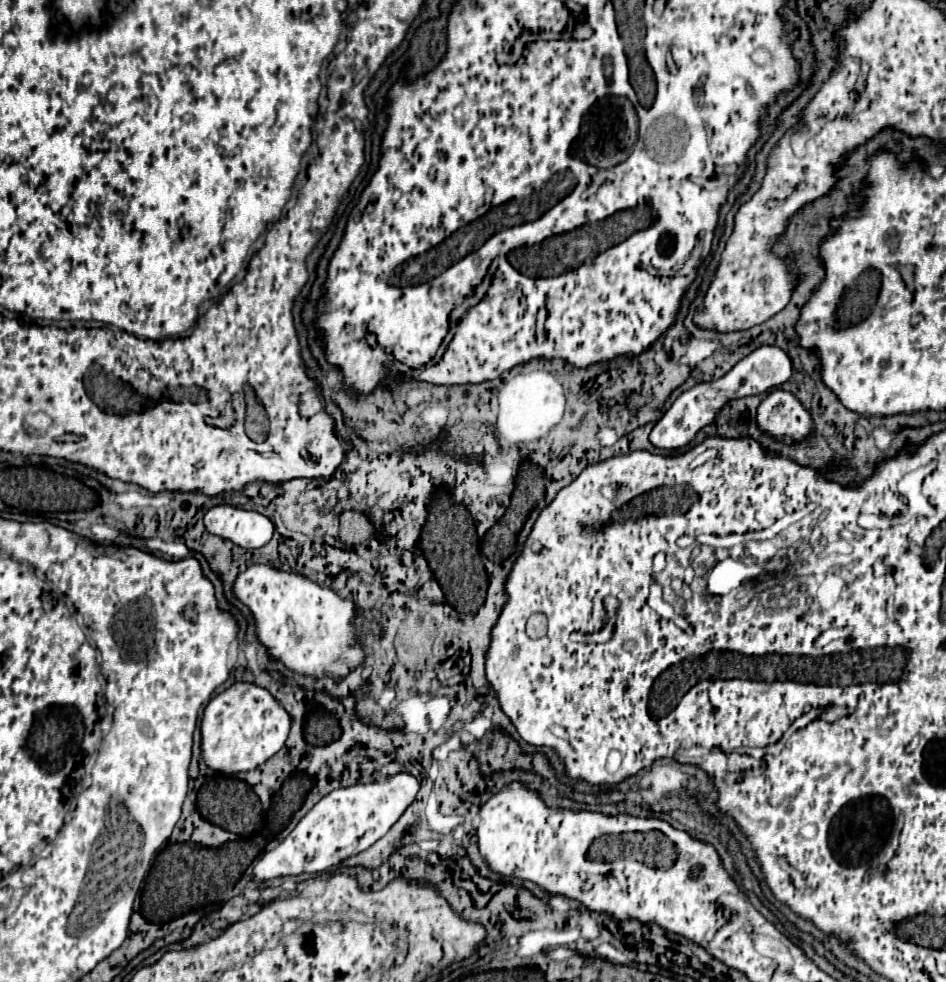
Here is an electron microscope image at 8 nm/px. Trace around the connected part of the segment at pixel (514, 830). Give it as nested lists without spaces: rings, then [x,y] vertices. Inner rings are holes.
[[[514,782],[514,784],[510,784],[510,786],[506,786],[506,788],[502,788],[502,792],[500,792],[500,794],[496,794],[496,796],[492,796],[492,798],[490,798],[490,800],[488,800],[488,802],[486,802],[486,804],[484,804],[484,806],[482,806],[482,810],[480,810],[480,814],[478,814],[478,828],[476,828],[476,834],[478,834],[478,848],[480,848],[480,854],[482,854],[482,858],[484,858],[484,860],[486,860],[486,864],[488,864],[488,868],[490,868],[490,870],[492,870],[492,872],[496,872],[496,874],[500,874],[500,876],[514,876],[514,878],[520,878],[520,880],[530,880],[530,882],[534,882],[534,884],[538,884],[538,886],[540,886],[540,888],[542,888],[542,890],[546,890],[546,892],[548,892],[548,894],[560,894],[560,896],[566,896],[566,898],[572,898],[572,900],[578,900],[578,902],[580,902],[580,904],[584,904],[584,906],[586,906],[586,908],[588,908],[588,910],[590,910],[590,912],[606,912],[606,914],[610,914],[610,916],[612,916],[612,918],[616,918],[616,920],[638,920],[638,922],[654,922],[654,924],[658,924],[658,926],[660,926],[660,928],[664,928],[664,930],[666,930],[666,932],[674,932],[674,934],[680,934],[680,936],[684,936],[684,938],[688,938],[688,940],[692,940],[692,942],[694,942],[694,944],[698,944],[698,946],[702,946],[702,948],[706,948],[706,946],[708,946],[708,942],[710,942],[710,940],[712,940],[712,936],[714,936],[714,934],[716,934],[716,930],[718,930],[718,926],[720,926],[720,924],[722,924],[722,920],[724,920],[724,916],[722,916],[722,914],[720,914],[720,912],[718,912],[718,906],[716,906],[716,900],[718,900],[718,898],[720,898],[720,896],[722,896],[722,894],[726,894],[726,892],[738,892],[738,888],[736,888],[736,884],[734,884],[734,880],[732,880],[732,878],[730,878],[730,876],[728,876],[728,872],[726,872],[726,870],[724,870],[724,868],[722,868],[722,862],[720,862],[720,858],[718,858],[718,854],[716,854],[716,850],[714,850],[714,848],[712,848],[712,846],[710,846],[710,844],[704,844],[704,842],[700,842],[700,840],[694,840],[694,838],[690,838],[690,836],[688,836],[688,834],[686,834],[686,832],[680,832],[680,830],[676,830],[676,828],[672,828],[672,826],[670,826],[670,824],[668,824],[668,822],[664,822],[664,820],[658,820],[658,818],[634,818],[634,816],[626,816],[626,814],[620,814],[620,816],[604,816],[604,814],[596,814],[596,812],[572,812],[572,810],[554,810],[554,808],[548,808],[548,806],[546,806],[546,804],[544,804],[544,802],[542,802],[542,800],[540,800],[540,796],[538,796],[538,792],[532,792],[532,790],[528,790],[528,788],[526,788],[526,786],[524,786],[524,784],[520,784],[520,782]],[[604,834],[618,834],[618,836],[614,836],[614,838],[612,838],[612,840],[610,840],[610,842],[608,842],[608,850],[606,850],[606,844],[604,844],[604,850],[602,850],[602,844],[600,844],[600,836],[604,836]],[[626,834],[646,834],[646,836],[644,836],[644,838],[632,838],[632,840],[630,840],[630,838],[628,838],[628,836],[626,836]],[[666,850],[674,850],[674,852],[676,852],[676,858],[674,858],[674,862],[672,862],[672,864],[668,864],[668,860],[664,860],[664,858],[662,858],[662,854],[664,854],[664,852],[666,852]]]

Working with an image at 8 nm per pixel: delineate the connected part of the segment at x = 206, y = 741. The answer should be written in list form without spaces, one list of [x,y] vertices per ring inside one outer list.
[[[236,682],[208,702],[200,722],[200,732],[204,764],[214,774],[234,776],[254,770],[284,746],[290,732],[290,716],[266,688]]]

